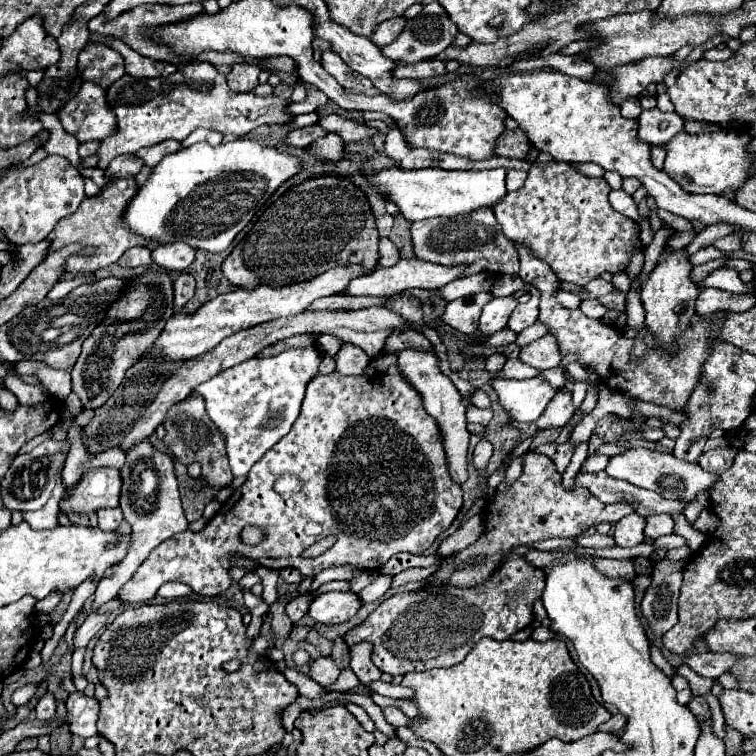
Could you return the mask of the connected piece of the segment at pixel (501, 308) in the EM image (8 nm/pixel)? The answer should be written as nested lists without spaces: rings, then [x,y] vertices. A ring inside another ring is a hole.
[[[513,296],[493,298],[483,308],[483,314],[481,314],[481,320],[479,320],[479,330],[485,330],[487,336],[503,330],[507,326],[511,312],[515,310],[515,306],[517,306],[517,300]]]

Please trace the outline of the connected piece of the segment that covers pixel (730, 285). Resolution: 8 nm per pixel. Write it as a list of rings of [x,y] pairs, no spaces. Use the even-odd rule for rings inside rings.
[[[721,268],[713,272],[709,278],[705,278],[701,284],[709,288],[727,290],[727,292],[751,292],[753,290],[753,284],[743,284],[739,274],[733,268]]]

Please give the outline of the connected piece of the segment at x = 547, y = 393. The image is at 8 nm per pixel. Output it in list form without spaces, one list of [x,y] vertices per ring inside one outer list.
[[[543,378],[493,380],[501,406],[519,422],[537,422],[557,390]]]

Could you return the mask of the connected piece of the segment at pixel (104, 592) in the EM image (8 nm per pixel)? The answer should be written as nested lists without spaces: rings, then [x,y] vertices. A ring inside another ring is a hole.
[[[141,442],[137,446],[133,446],[131,450],[127,450],[127,464],[121,468],[121,478],[125,478],[125,484],[123,484],[123,492],[121,492],[121,508],[123,508],[123,516],[125,520],[131,524],[133,528],[133,542],[129,546],[129,552],[127,556],[123,558],[123,562],[119,562],[119,566],[113,566],[109,576],[103,578],[99,584],[97,584],[97,592],[95,592],[95,604],[93,604],[93,612],[113,600],[119,592],[119,588],[131,578],[131,574],[145,562],[145,558],[151,554],[153,548],[157,548],[161,542],[165,542],[167,538],[175,536],[177,532],[183,532],[187,530],[187,520],[185,520],[185,514],[183,514],[183,508],[181,508],[181,498],[179,498],[179,488],[177,488],[177,478],[175,478],[175,472],[173,472],[173,462],[167,454],[161,454],[153,444],[149,442]],[[145,460],[153,460],[155,462],[155,472],[159,476],[159,486],[157,486],[157,502],[155,502],[155,510],[153,514],[139,514],[135,508],[133,508],[133,502],[131,502],[131,494],[133,491],[131,479],[133,466],[137,462],[145,462]]]

